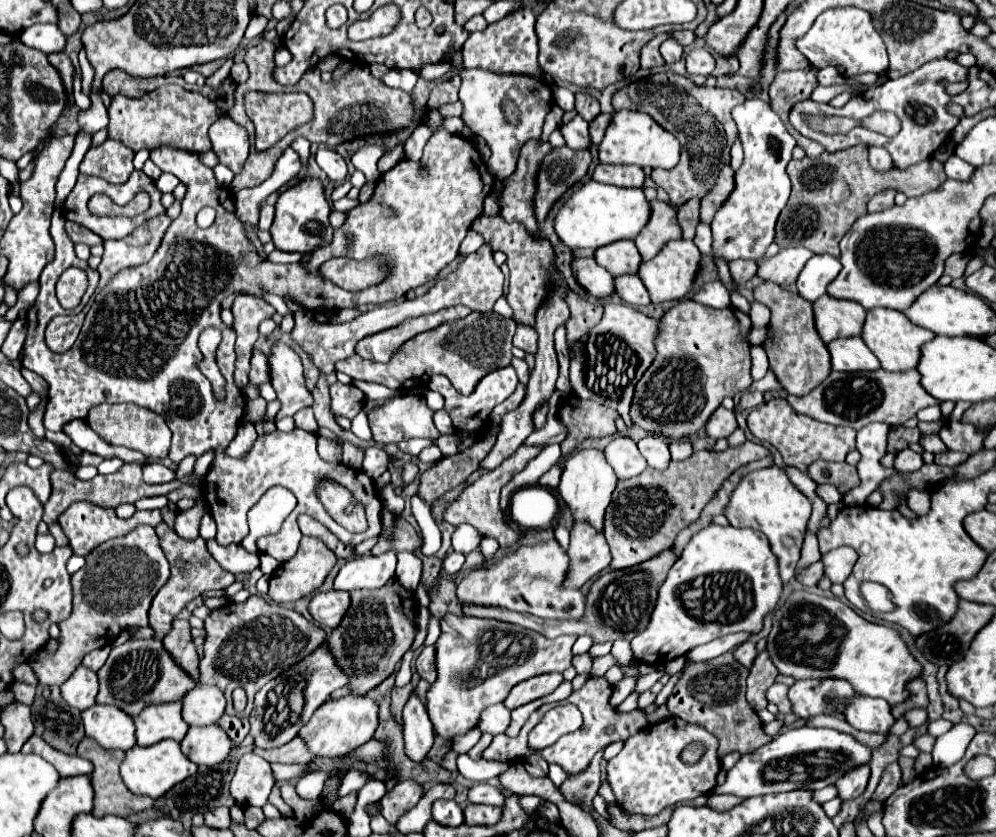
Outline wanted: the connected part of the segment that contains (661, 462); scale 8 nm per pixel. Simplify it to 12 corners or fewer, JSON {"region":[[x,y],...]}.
{"region":[[648,434],[638,442],[642,456],[652,468],[670,462],[668,442]]}

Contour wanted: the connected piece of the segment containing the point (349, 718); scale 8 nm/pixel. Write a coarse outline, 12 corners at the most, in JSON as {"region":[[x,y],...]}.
{"region":[[368,696],[326,700],[298,736],[318,758],[338,758],[374,736]]}

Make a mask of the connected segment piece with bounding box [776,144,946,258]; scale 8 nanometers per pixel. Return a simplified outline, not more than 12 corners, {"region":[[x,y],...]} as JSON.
{"region":[[868,146],[790,160],[782,248],[840,256],[868,200],[946,180],[934,158],[876,172]]}

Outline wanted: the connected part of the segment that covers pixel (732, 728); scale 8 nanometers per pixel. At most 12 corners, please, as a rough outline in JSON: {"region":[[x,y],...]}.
{"region":[[732,652],[684,666],[666,706],[720,740],[720,756],[772,738]]}

